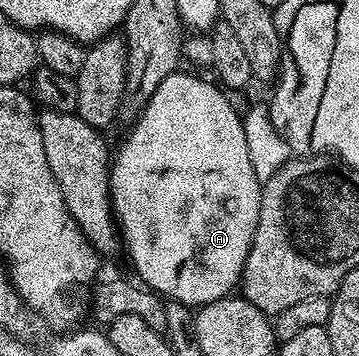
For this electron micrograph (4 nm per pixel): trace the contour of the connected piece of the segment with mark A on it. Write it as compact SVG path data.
M176 72L170 74L168 78L161 81L159 87L157 87L156 91L153 92L150 99L148 99L147 103L142 106L142 109L138 111L137 116L139 119L135 122L135 127L132 128L131 131L127 134L127 139L124 140L123 143L119 146L119 151L114 151L113 161L110 163L109 169L111 171L111 204L115 212L115 217L119 223L119 228L121 231L121 242L125 247L125 254L127 250L127 254L131 257L131 266L135 269L134 277L138 279L140 283L146 289L155 291L156 294L162 296L164 299L173 300L180 302L181 304L190 307L190 308L198 308L200 306L204 306L205 304L209 304L213 300L221 300L222 298L228 297L232 293L231 290L240 285L243 269L245 268L245 260L249 256L249 248L253 244L253 232L257 232L257 220L259 219L259 195L261 193L261 184L257 180L257 172L253 172L253 164L249 161L249 144L245 144L245 128L243 127L243 120L240 114L240 111L235 111L233 107L231 107L231 102L226 98L228 95L224 93L222 89L214 81L206 82L203 78L194 78L191 74L183 74L184 72Z

